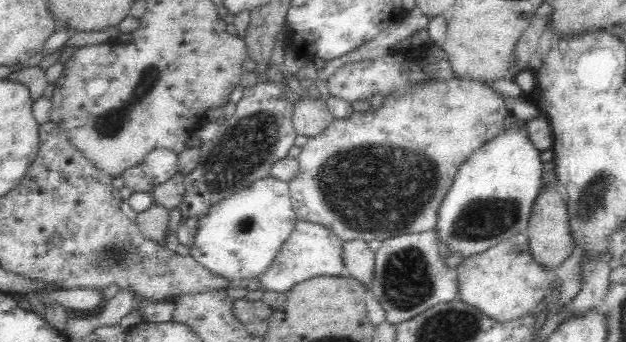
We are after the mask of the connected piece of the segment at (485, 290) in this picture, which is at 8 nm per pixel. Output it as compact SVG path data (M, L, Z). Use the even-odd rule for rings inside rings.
M525 233L511 236L489 250L464 258L456 271L457 298L499 323L509 323L538 312L551 283L550 271L533 258Z

